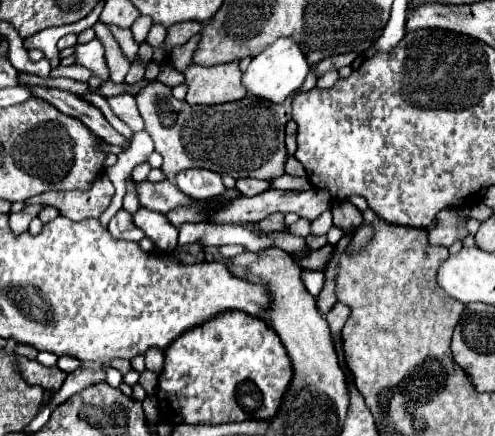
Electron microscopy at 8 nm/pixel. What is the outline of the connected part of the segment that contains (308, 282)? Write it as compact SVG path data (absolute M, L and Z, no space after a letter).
M302 272L302 280L312 296L318 296L324 288L324 282L326 282L324 272Z

